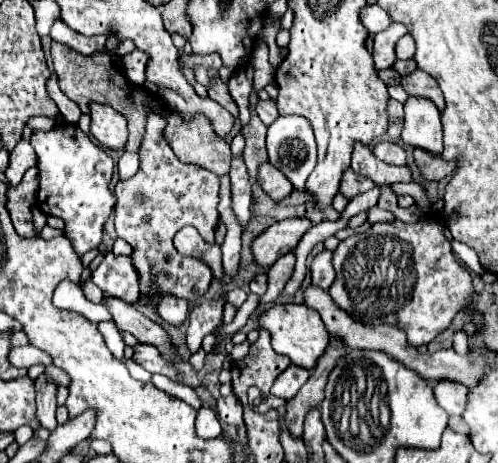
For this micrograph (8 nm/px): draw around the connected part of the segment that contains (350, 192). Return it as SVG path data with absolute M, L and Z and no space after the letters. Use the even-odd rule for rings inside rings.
M352 168L346 170L346 174L342 176L342 182L340 182L340 192L348 200L358 196L358 194L362 194L362 192L366 192L366 190L370 190L370 188L374 188L374 182L364 178L364 176L360 176L360 174L354 174Z

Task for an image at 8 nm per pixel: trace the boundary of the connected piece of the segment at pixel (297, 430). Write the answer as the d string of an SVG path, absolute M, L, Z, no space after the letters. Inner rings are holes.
M334 338L330 342L330 346L326 348L326 352L318 358L314 370L310 372L308 382L302 386L302 390L286 404L286 416L284 422L288 426L288 430L292 432L292 436L302 436L302 424L306 414L312 408L318 408L320 402L324 400L324 386L328 380L328 374L332 372L334 364L346 354L346 348L342 344L340 338Z

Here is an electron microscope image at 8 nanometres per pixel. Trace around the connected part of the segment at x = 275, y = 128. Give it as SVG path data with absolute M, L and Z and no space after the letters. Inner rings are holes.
M278 116L278 120L268 128L266 148L270 164L284 172L284 176L294 184L294 188L302 190L308 174L316 166L316 140L310 122L304 116Z

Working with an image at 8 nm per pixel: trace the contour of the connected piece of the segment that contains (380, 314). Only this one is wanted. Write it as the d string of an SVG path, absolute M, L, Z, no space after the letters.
M432 216L424 218L416 224L404 224L400 220L396 222L378 222L372 224L368 232L354 234L338 244L338 248L332 254L332 264L336 270L336 280L330 286L332 300L348 312L354 320L366 324L366 326L378 326L378 324L392 324L406 332L408 344L412 348L418 348L422 344L428 344L434 340L440 332L444 332L452 318L466 306L466 300L472 296L474 286L470 272L458 264L456 256L452 254L452 246L444 236L448 216Z

